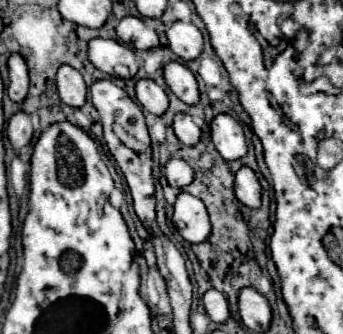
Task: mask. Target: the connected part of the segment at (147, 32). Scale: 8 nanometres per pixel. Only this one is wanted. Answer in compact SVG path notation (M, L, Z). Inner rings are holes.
M135 16L121 18L115 32L121 42L125 42L137 50L149 50L149 48L159 46L159 36L155 34L155 30L145 26L145 22Z

